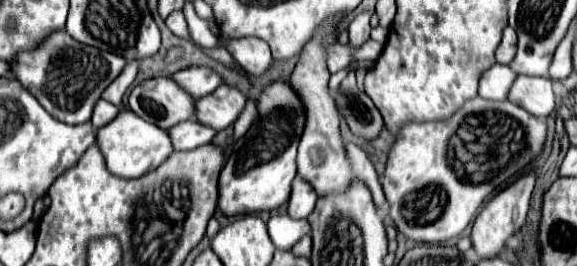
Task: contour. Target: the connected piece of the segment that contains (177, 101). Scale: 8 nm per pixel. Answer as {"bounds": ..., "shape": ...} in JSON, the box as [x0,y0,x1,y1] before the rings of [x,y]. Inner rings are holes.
{"bounds":[128,78,194,130],"shape":[[[150,78],[134,86],[128,96],[128,106],[136,116],[164,130],[194,116],[194,98],[172,78]]]}

